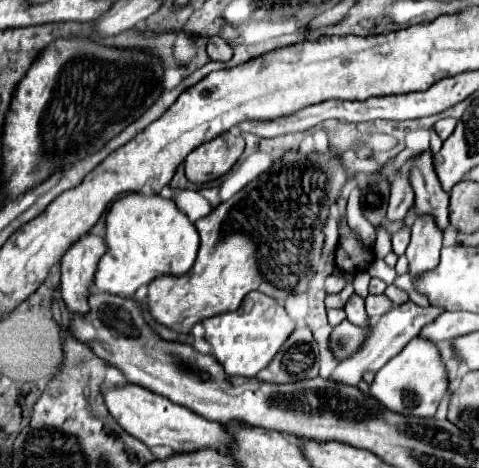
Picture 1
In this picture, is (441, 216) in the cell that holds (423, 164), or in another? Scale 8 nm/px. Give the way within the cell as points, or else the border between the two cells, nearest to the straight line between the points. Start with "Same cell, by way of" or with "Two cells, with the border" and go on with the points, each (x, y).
Same cell, by way of (442, 214)

